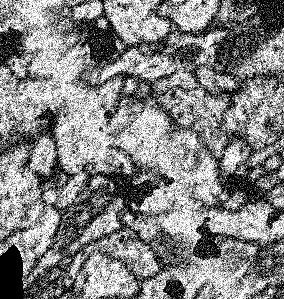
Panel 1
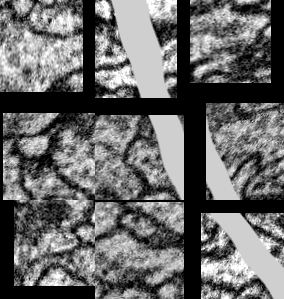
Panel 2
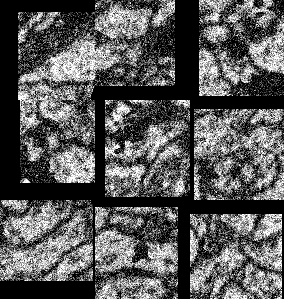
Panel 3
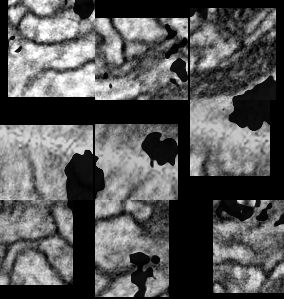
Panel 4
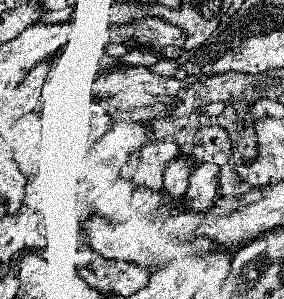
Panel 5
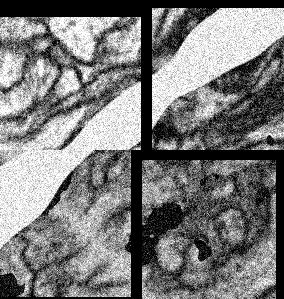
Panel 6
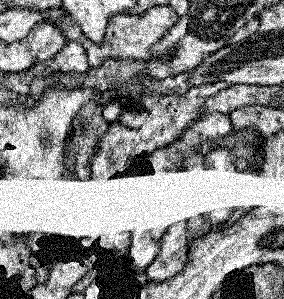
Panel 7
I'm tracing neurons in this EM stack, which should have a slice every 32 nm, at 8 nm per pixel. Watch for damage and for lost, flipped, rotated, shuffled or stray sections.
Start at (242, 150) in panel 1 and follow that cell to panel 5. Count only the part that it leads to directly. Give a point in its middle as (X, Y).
(203, 192)

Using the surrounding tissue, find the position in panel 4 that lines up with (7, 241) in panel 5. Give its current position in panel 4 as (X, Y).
(1, 234)

